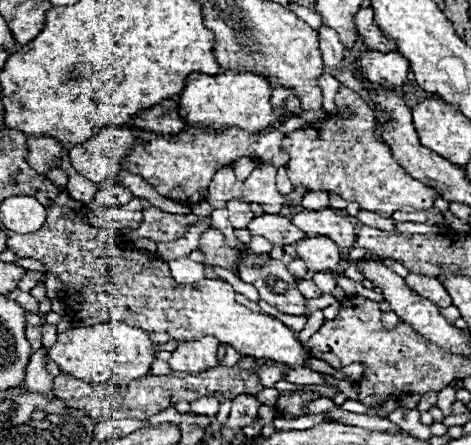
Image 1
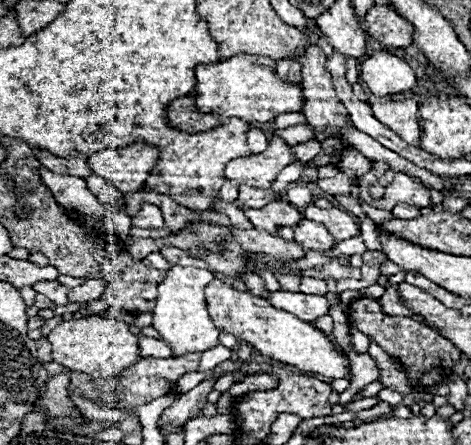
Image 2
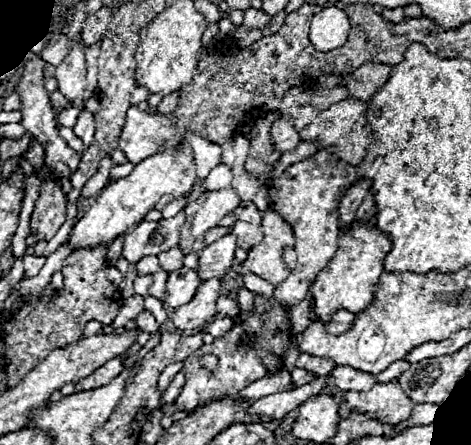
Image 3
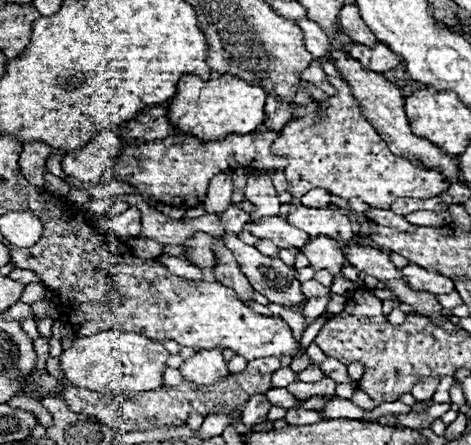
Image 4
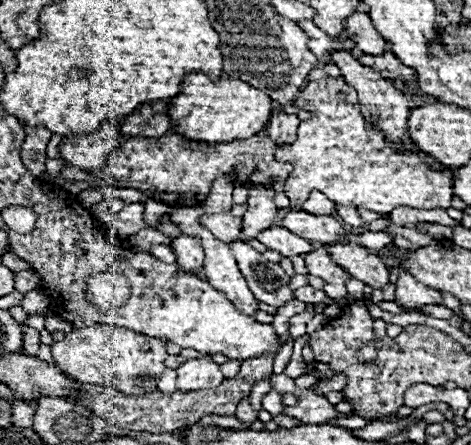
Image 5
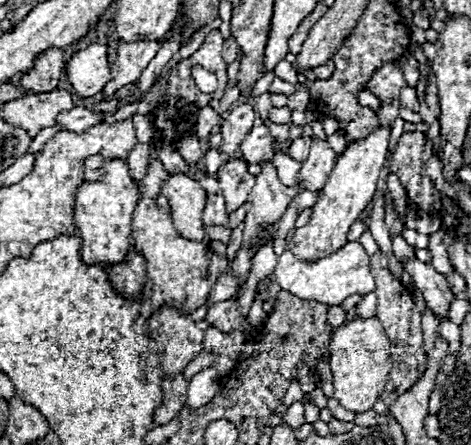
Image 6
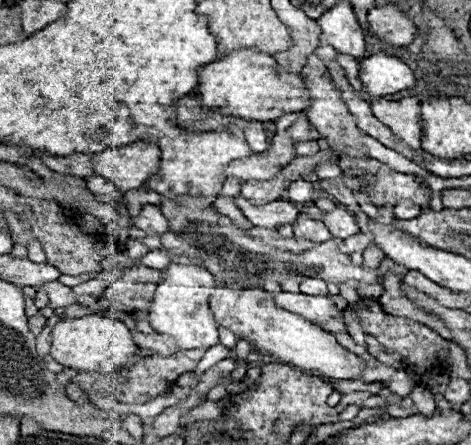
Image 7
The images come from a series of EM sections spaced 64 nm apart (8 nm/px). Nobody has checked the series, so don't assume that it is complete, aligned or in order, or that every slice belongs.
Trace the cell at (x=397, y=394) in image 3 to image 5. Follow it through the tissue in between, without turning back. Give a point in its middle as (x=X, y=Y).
(x=336, y=2)

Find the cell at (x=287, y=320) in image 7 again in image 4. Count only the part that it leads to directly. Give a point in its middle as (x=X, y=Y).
(x=73, y=259)

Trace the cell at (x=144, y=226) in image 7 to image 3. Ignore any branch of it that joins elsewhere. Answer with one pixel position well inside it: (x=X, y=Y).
(x=284, y=138)

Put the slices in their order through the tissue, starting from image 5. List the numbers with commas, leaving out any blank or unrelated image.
5, 4, 1, 3, 6, 2, 7

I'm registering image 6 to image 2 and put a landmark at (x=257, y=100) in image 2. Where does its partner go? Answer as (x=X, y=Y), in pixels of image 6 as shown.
(x=113, y=199)

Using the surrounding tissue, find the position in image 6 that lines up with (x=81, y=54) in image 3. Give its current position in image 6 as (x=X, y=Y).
(x=442, y=321)

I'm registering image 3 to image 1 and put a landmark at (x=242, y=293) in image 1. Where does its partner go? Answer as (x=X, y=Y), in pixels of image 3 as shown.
(x=168, y=201)

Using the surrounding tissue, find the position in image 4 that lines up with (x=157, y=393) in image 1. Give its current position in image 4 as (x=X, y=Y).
(x=167, y=397)

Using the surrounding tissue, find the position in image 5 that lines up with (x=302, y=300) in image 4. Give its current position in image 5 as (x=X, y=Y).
(x=297, y=304)

